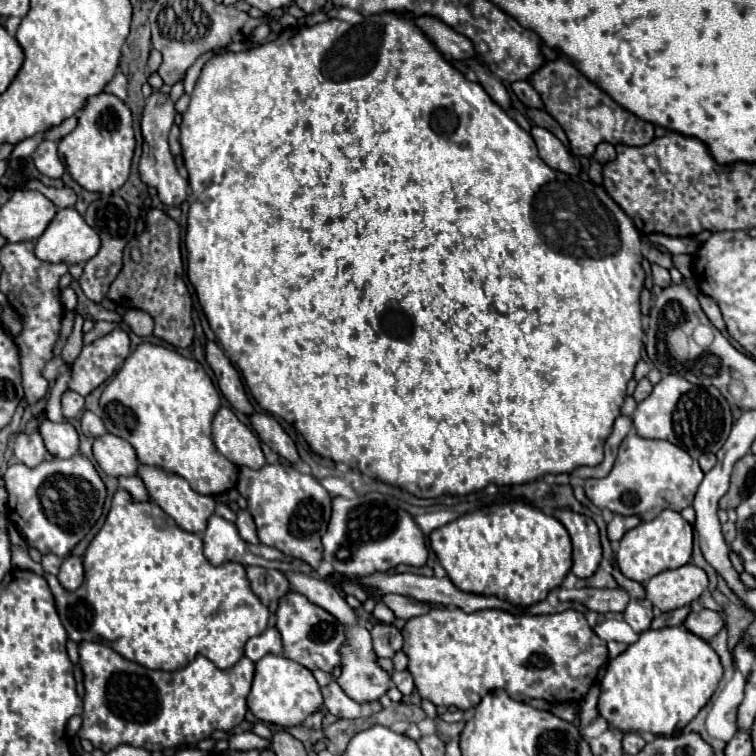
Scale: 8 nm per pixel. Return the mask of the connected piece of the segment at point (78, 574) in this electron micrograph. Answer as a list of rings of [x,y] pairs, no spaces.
[[[68,556],[58,572],[58,582],[64,590],[74,592],[84,580],[84,568],[82,568],[82,558],[78,556]]]

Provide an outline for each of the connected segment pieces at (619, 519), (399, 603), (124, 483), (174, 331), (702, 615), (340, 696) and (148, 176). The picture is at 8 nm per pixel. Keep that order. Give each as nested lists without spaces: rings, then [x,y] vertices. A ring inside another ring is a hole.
[[[614,516],[612,522],[608,524],[608,540],[614,542],[614,540],[620,540],[630,528],[636,528],[640,524],[640,518],[638,516]]]
[[[360,586],[360,588],[364,588],[368,592],[368,596],[374,598],[376,602],[386,604],[394,612],[394,616],[402,618],[402,620],[410,620],[414,616],[422,616],[432,608],[426,602],[414,600],[414,598],[406,598],[406,596],[400,596],[400,594],[380,594],[380,596],[376,596],[374,588],[366,588],[366,586]]]
[[[120,476],[118,482],[120,482],[120,486],[122,486],[126,492],[130,492],[130,496],[132,496],[134,500],[138,500],[138,502],[148,500],[146,486],[144,486],[144,482],[142,482],[138,476]]]
[[[150,210],[146,216],[146,230],[128,242],[124,250],[124,266],[116,280],[110,284],[106,294],[112,302],[118,302],[128,308],[138,308],[148,312],[154,322],[154,336],[162,338],[172,346],[186,348],[192,344],[194,326],[192,326],[192,298],[184,282],[184,266],[180,256],[180,228],[178,224],[162,210]],[[138,248],[142,254],[140,262],[134,262],[130,250]]]
[[[706,608],[690,614],[684,620],[684,628],[702,640],[710,640],[712,636],[716,636],[722,626],[724,626],[724,620],[720,618],[720,614],[714,610],[706,610]]]
[[[332,680],[328,686],[322,688],[322,696],[324,696],[324,708],[328,708],[334,716],[338,718],[358,718],[360,716],[362,704],[348,698],[348,694],[340,688],[336,680]]]
[[[154,92],[150,98],[146,98],[146,108],[142,114],[144,146],[142,146],[142,158],[140,158],[140,178],[144,184],[154,186],[158,190],[158,198],[166,206],[180,206],[188,196],[188,180],[178,174],[174,156],[170,158],[170,148],[168,148],[168,132],[174,124],[174,116],[176,116],[174,102],[170,100],[168,94]]]

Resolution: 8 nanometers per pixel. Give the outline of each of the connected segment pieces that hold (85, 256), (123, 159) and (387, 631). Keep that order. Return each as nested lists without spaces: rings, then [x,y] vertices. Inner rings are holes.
[[[76,208],[58,210],[44,234],[36,240],[36,256],[44,262],[84,264],[98,248],[98,234],[84,222]]]
[[[106,92],[86,100],[78,116],[78,126],[58,142],[60,158],[70,176],[82,188],[100,194],[112,194],[128,180],[134,148],[136,140],[132,130],[132,112],[118,96]]]
[[[376,624],[370,634],[372,634],[376,656],[392,658],[402,648],[402,634],[392,624]]]

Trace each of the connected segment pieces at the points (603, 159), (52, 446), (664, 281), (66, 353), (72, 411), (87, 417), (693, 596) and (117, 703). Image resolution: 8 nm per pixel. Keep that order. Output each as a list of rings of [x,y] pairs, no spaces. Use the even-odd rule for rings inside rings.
[[[602,142],[602,144],[596,148],[594,160],[598,160],[600,164],[606,164],[606,162],[612,160],[612,158],[616,158],[616,150],[614,150],[614,146],[608,144],[608,142]]]
[[[44,420],[40,426],[40,436],[46,444],[46,450],[56,458],[70,458],[78,454],[78,432],[70,422],[56,424]]]
[[[652,264],[652,278],[654,278],[654,284],[660,286],[660,288],[666,288],[666,286],[672,284],[668,270],[662,268],[662,266],[656,266],[656,264]]]
[[[76,314],[73,326],[74,330],[72,330],[72,334],[70,334],[70,338],[68,338],[66,346],[62,348],[62,358],[69,365],[76,360],[76,356],[80,354],[80,350],[82,350],[82,346],[84,346],[84,344],[82,344],[83,324],[84,318],[79,314]]]
[[[66,390],[66,392],[62,394],[62,412],[64,412],[64,416],[66,416],[68,420],[80,416],[82,408],[84,408],[84,398],[82,398],[80,394],[76,394],[76,392],[72,392],[72,390]]]
[[[84,410],[84,414],[82,414],[82,432],[86,436],[98,438],[98,436],[102,436],[106,432],[106,428],[104,428],[104,422],[94,412]]]
[[[686,564],[676,570],[664,570],[650,578],[644,586],[646,598],[662,612],[670,612],[698,600],[706,588],[708,576],[694,564]]]
[[[102,642],[80,644],[80,668],[84,672],[86,696],[84,696],[82,728],[78,736],[90,740],[94,748],[100,748],[102,752],[110,752],[118,744],[128,744],[154,752],[162,748],[174,748],[180,742],[196,744],[208,738],[214,730],[228,732],[244,720],[246,696],[250,692],[250,684],[254,678],[254,662],[246,656],[242,656],[228,670],[218,668],[204,656],[196,656],[186,668],[164,672],[164,670],[148,670],[136,662],[130,662]]]

